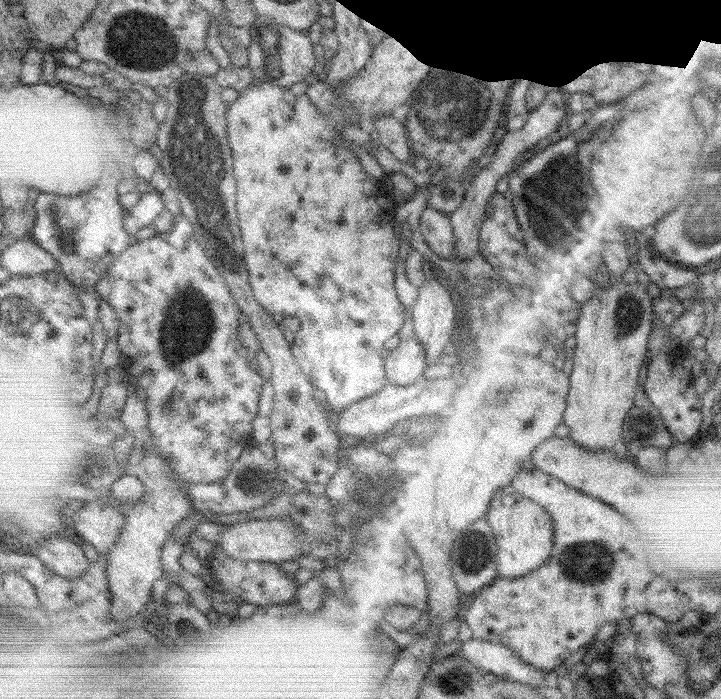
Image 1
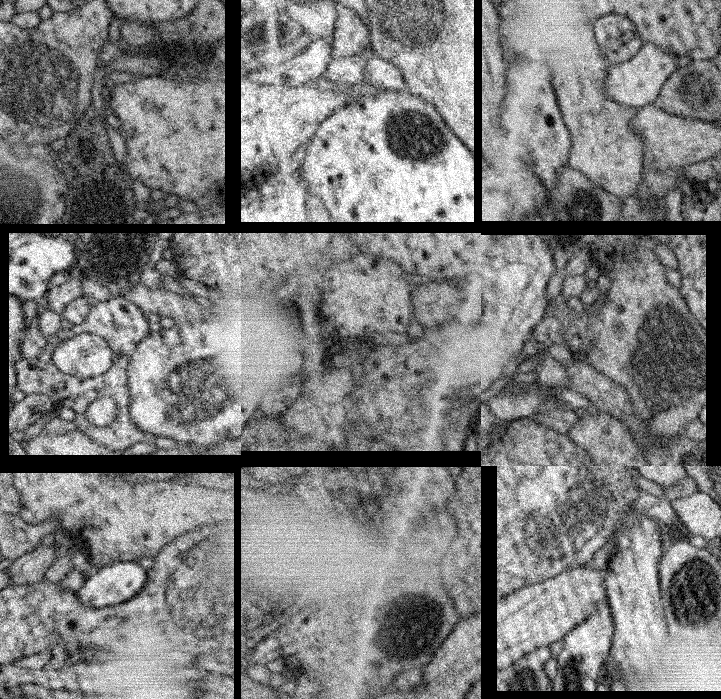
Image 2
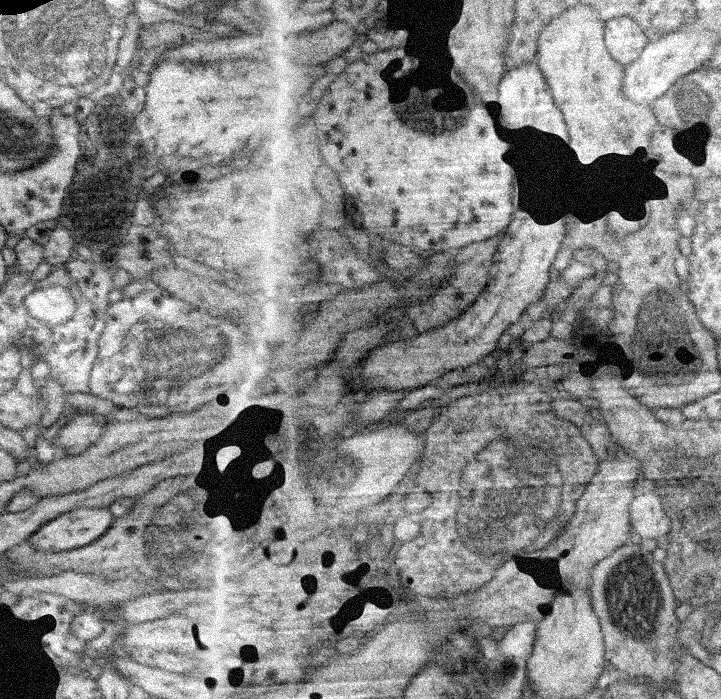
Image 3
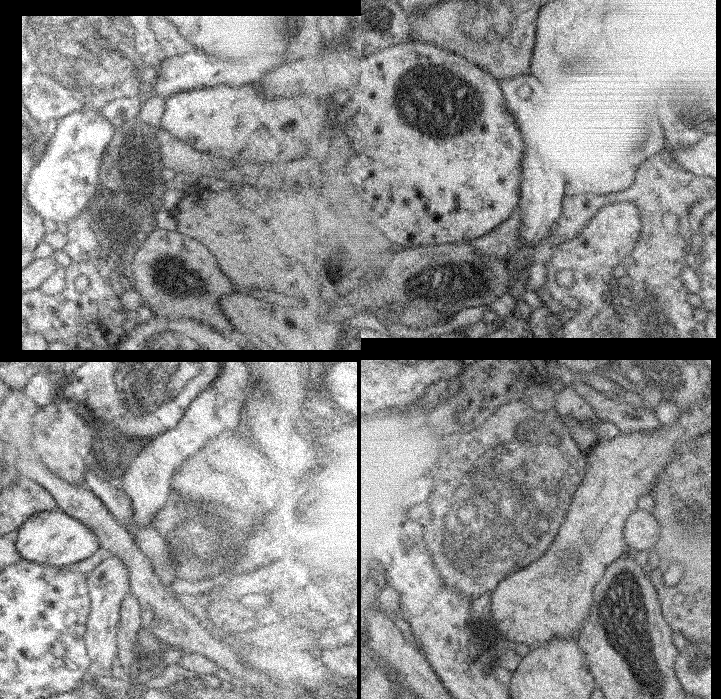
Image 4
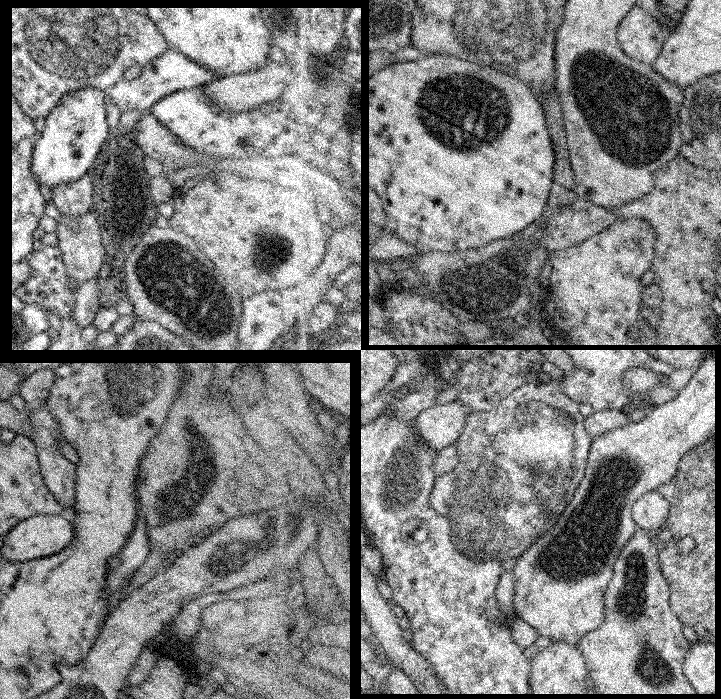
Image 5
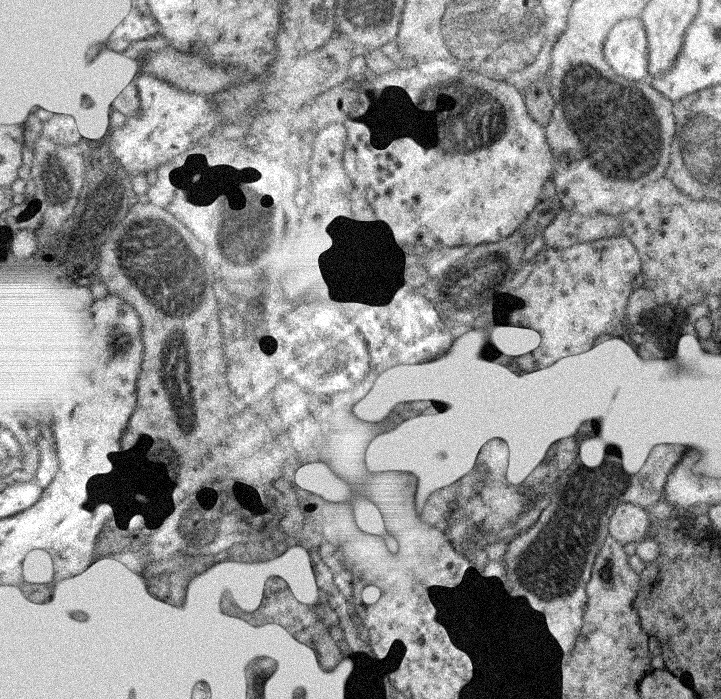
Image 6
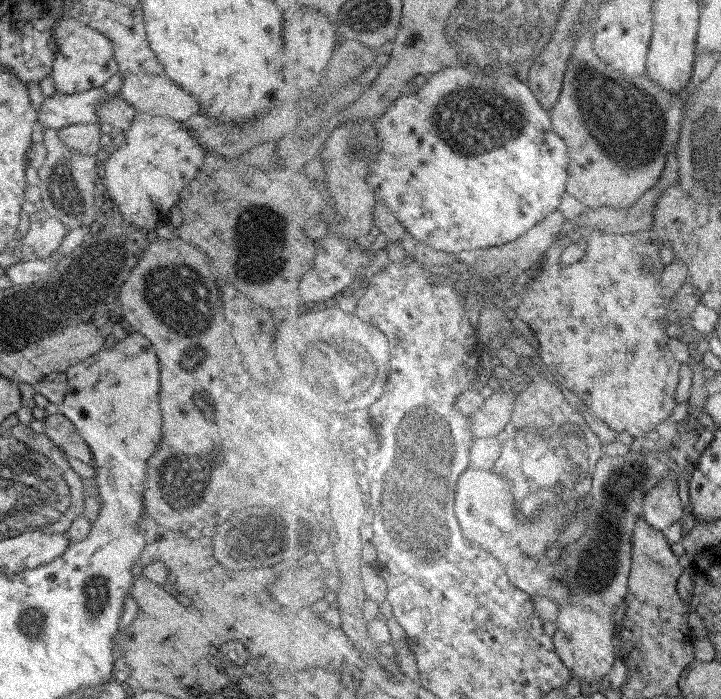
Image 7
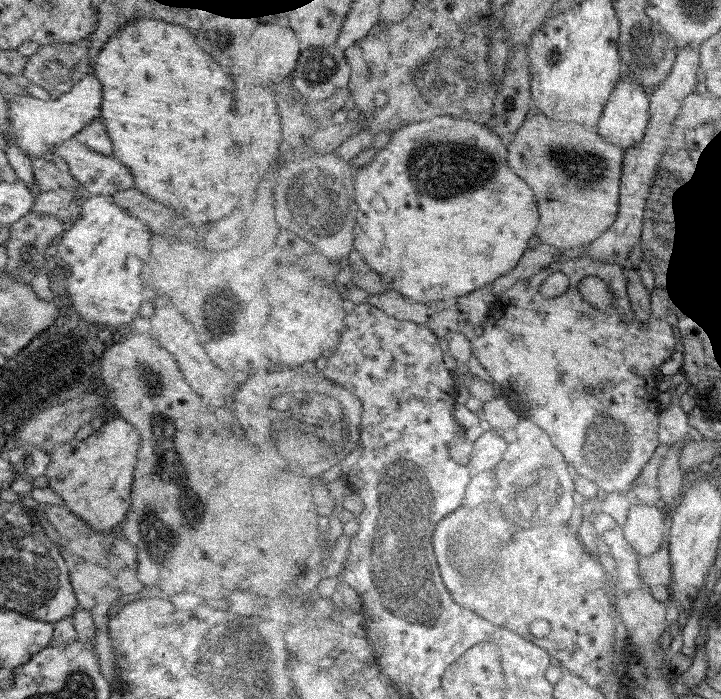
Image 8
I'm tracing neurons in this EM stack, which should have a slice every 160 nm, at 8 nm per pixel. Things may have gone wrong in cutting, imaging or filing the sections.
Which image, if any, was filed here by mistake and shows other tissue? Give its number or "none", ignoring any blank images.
1

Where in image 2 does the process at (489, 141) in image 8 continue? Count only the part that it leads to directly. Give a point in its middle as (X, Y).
(403, 189)

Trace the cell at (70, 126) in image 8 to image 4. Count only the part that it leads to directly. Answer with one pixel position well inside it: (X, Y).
(62, 181)

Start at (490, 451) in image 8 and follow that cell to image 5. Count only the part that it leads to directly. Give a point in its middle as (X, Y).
(441, 427)

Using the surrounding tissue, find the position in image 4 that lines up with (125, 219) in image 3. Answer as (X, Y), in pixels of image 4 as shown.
(148, 226)

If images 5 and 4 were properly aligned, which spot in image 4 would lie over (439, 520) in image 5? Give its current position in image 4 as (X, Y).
(434, 535)

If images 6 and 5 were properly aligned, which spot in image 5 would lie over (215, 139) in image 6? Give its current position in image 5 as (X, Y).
(234, 166)

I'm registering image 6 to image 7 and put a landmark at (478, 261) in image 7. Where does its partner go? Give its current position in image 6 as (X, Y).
(463, 259)

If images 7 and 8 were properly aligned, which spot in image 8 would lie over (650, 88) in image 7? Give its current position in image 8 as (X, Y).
(603, 128)

